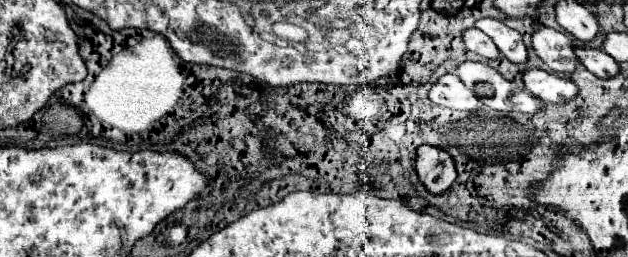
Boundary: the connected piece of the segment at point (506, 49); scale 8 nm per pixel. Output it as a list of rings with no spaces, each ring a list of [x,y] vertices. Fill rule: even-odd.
[[[478,19],[476,21],[476,27],[480,31],[484,31],[494,43],[496,47],[500,49],[500,53],[510,59],[512,63],[526,63],[528,59],[528,51],[522,43],[522,35],[510,27],[506,27],[502,21],[498,19]]]

